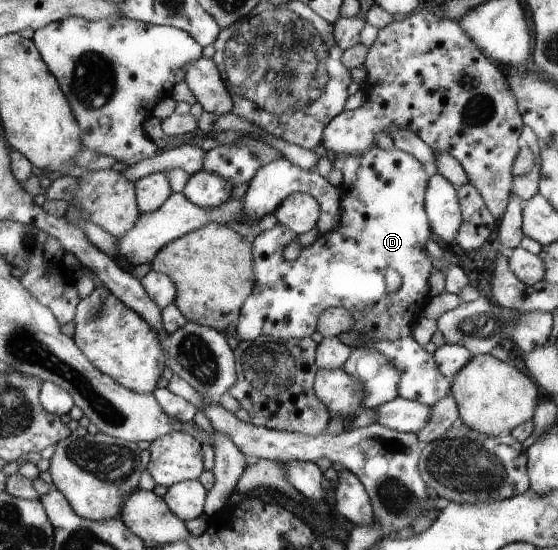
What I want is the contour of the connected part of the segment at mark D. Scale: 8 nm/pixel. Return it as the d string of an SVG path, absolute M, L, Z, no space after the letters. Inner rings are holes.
M377 145L362 155L336 155L333 166L343 172L343 183L339 187L340 225L331 233L315 233L313 243L305 246L295 261L286 261L283 255L285 246L296 236L288 228L277 224L255 237L252 243L255 288L241 305L236 333L243 342L258 340L262 336L275 340L301 340L312 337L322 312L328 308L347 309L354 319L352 332L363 337L363 347L376 350L402 374L397 387L398 396L431 408L450 395L452 381L441 371L433 355L425 351L412 335L412 328L422 317L431 293L429 273L433 263L423 253L425 241L432 231L424 209L430 171L408 152L395 147L385 151Z

